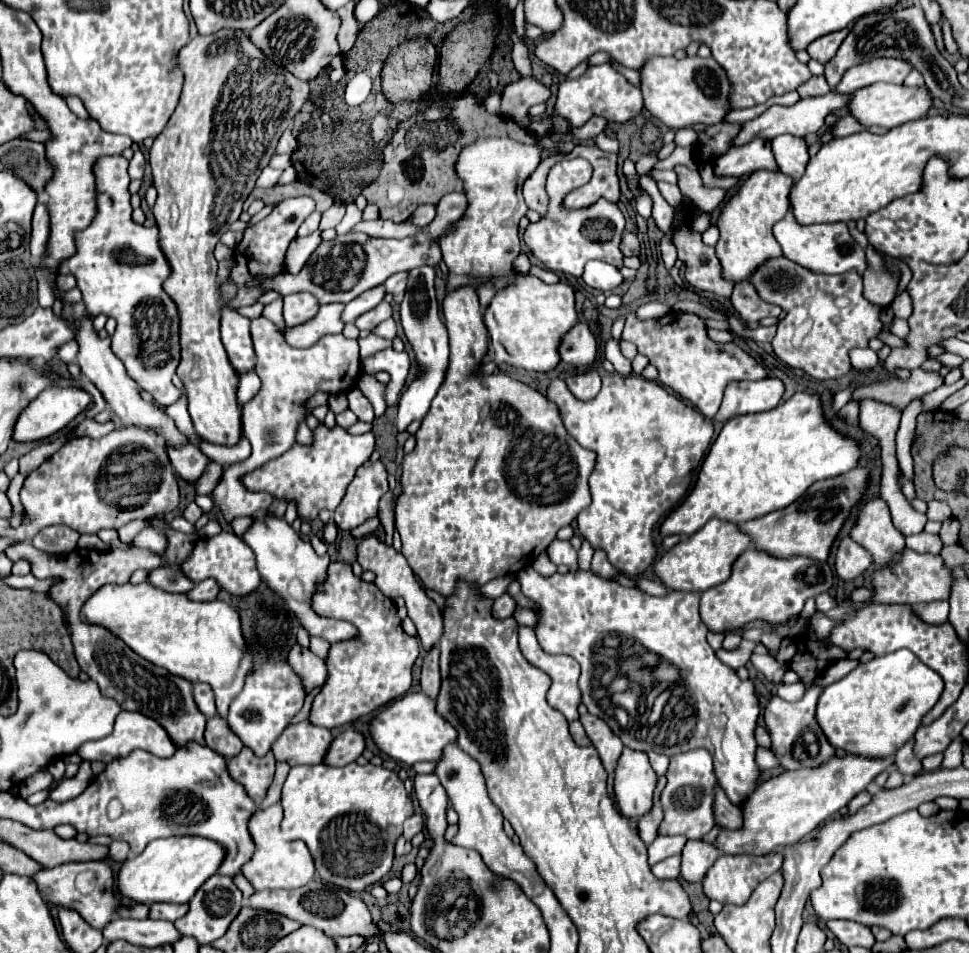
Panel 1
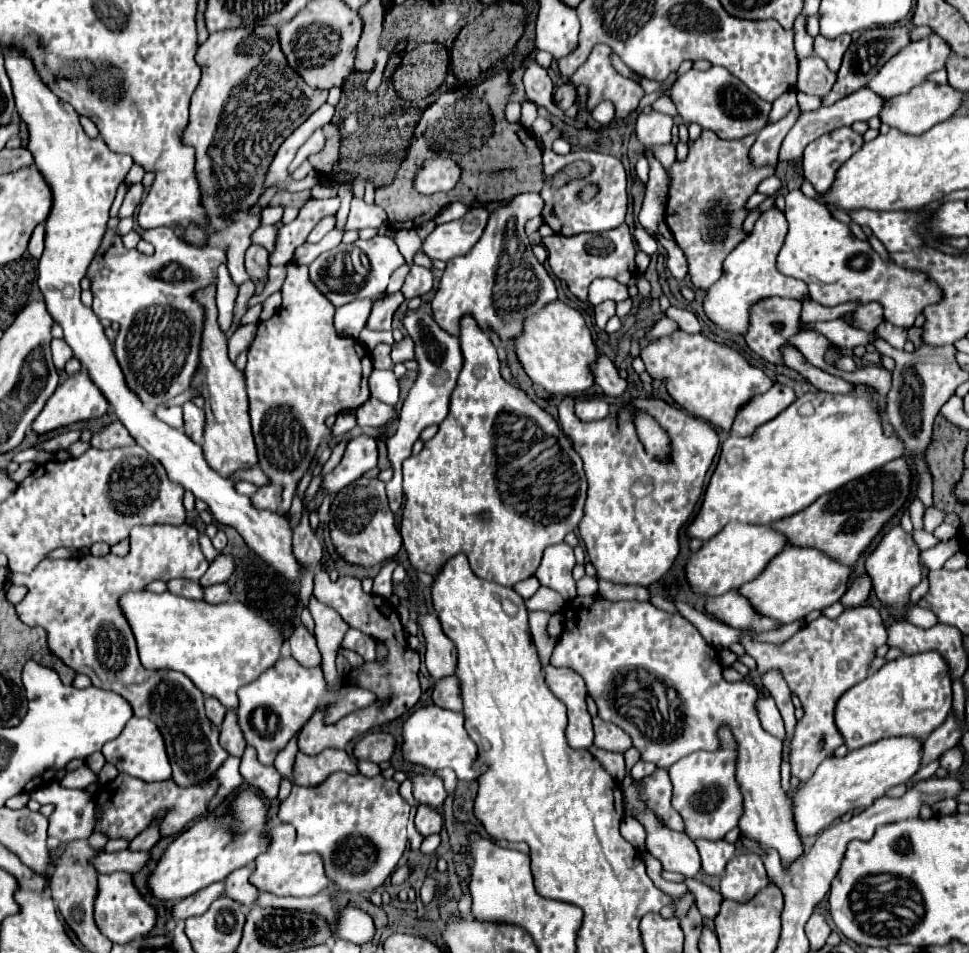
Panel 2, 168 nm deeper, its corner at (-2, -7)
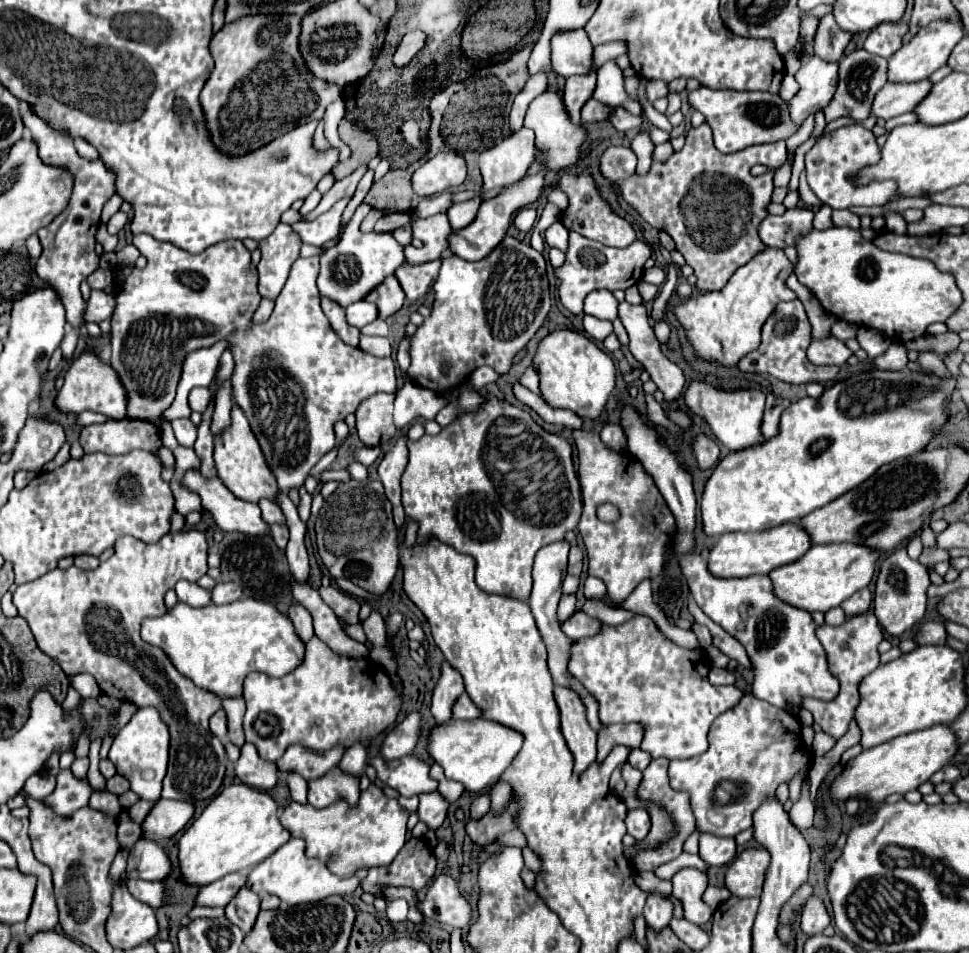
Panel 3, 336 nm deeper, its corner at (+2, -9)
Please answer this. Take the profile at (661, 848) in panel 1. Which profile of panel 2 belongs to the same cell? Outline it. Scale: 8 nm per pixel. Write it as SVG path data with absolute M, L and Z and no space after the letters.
M633 781L629 787L625 787L623 807L625 807L625 813L633 815L645 827L647 851L661 861L665 871L677 871L677 873L683 873L685 877L697 875L697 871L701 869L701 859L699 859L695 843L685 833L667 829L667 825L663 825L663 821L659 821L659 817L655 817L655 813L651 813L651 809L647 809L647 805L643 805L643 801L639 801L639 781Z

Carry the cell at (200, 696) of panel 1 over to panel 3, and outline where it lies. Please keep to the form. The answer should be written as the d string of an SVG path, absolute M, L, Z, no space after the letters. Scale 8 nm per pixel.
M217 711L213 717L211 717L211 731L221 739L225 741L227 739L227 719L225 719L225 711Z

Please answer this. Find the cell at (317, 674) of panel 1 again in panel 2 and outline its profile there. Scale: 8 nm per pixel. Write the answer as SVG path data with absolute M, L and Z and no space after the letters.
M299 625L299 627L293 631L289 643L291 643L291 653L293 653L293 657L295 657L301 665L307 665L307 667L321 665L321 653L319 653L319 649L317 649L315 637L311 637L303 625Z

